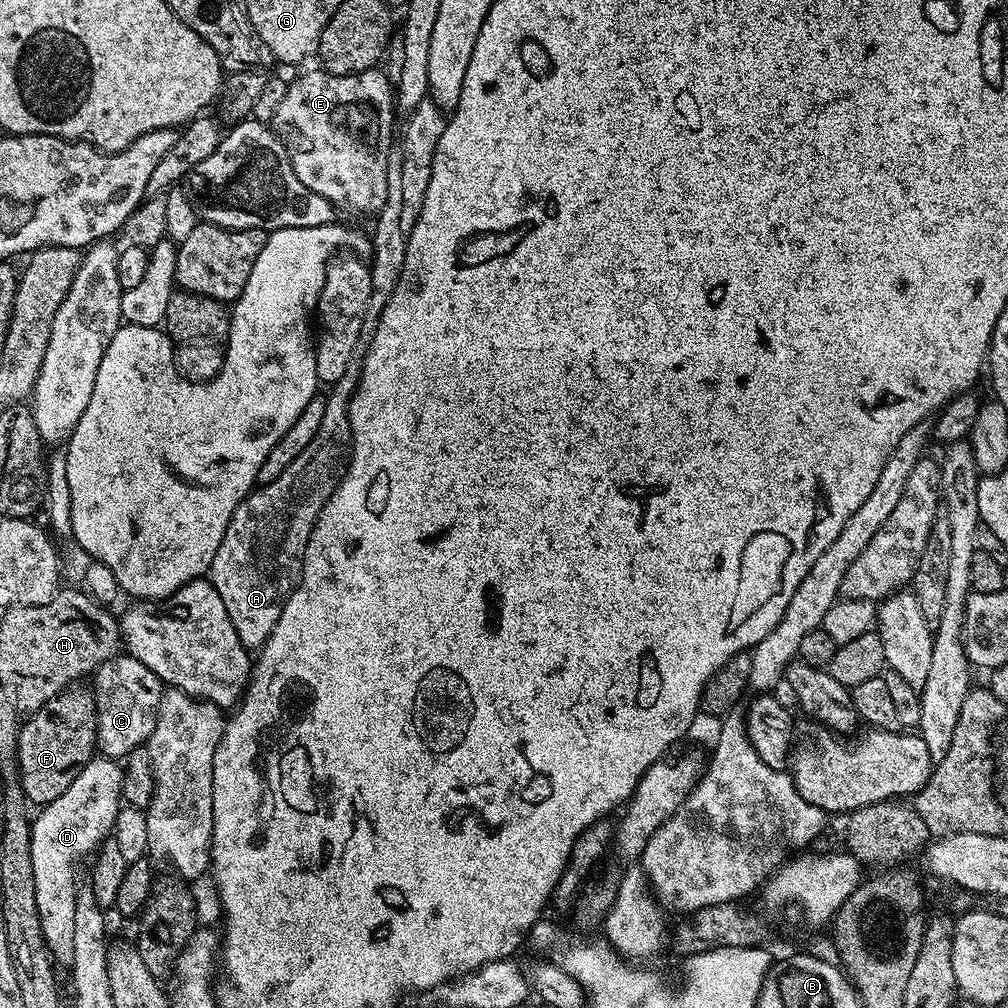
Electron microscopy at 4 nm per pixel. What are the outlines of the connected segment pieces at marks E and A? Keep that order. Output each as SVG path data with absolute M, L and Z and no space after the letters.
M375 67L345 76L323 70L304 72L296 81L293 79L289 83L286 98L282 98L278 114L274 114L272 119L271 127L283 140L294 174L298 174L302 186L314 190L314 194L322 194L322 198L329 200L332 207L341 213L361 212L371 217L380 212L386 202L386 162L390 146L394 143L392 123L398 112L394 107L393 81L380 71Z
M351 375L331 385L322 426L310 446L278 478L249 492L238 510L234 510L222 546L214 554L210 569L212 585L226 605L226 614L230 614L234 630L238 630L238 638L250 650L260 649L270 638L289 594L300 581L304 551L318 516L345 474L352 442L348 404L356 385Z

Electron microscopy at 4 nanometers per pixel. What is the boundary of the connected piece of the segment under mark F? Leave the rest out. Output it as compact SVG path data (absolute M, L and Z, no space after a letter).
M76 690L60 693L21 725L16 756L19 758L21 784L31 805L43 806L58 798L95 755L95 697L91 693L72 691Z

